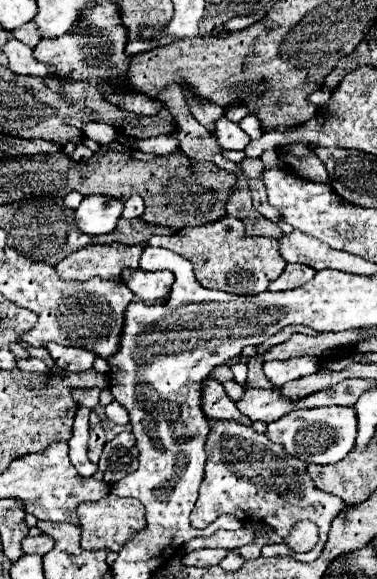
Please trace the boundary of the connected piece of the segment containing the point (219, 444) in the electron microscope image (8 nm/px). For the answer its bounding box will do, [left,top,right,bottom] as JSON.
[191,420,343,562]

